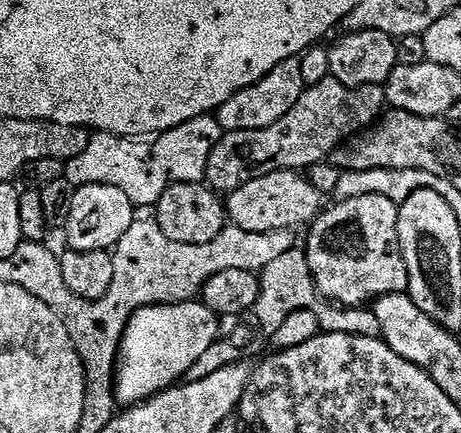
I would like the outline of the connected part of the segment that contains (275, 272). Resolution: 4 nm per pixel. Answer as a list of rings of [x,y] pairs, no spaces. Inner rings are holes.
[[[299,255],[297,263],[294,266],[287,266],[287,260],[282,257],[273,260],[261,272],[261,278],[264,284],[259,292],[259,298],[253,307],[253,314],[256,314],[262,326],[271,334],[278,333],[281,324],[287,316],[299,308],[311,309],[319,319],[319,327],[324,333],[357,335],[362,338],[377,338],[381,336],[379,320],[372,309],[368,307],[346,307],[326,300],[319,304],[313,303],[317,299],[317,291],[311,275],[308,272],[306,255]],[[285,275],[286,284],[291,287],[291,292],[286,292],[283,282]]]

